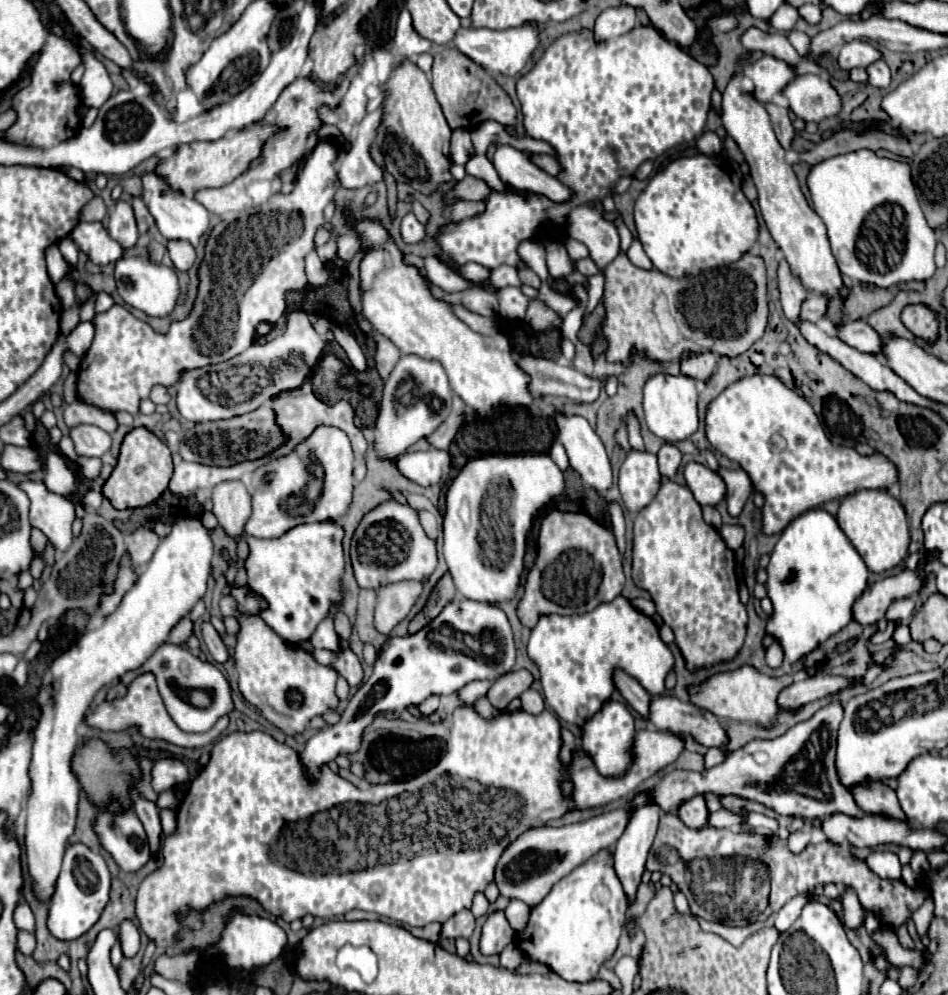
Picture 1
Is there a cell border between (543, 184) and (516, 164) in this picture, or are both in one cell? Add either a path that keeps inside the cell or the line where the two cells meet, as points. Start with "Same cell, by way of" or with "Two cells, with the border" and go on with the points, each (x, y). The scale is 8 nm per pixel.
Same cell, by way of (533, 181)

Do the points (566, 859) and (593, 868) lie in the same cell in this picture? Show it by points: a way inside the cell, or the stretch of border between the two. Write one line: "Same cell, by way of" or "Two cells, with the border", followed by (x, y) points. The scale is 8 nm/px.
Two cells, with the border (538, 906), (541, 900), (549, 894), (551, 888), (563, 876), (567, 876), (569, 872), (575, 870), (579, 864), (586, 862), (603, 848), (613, 850)

